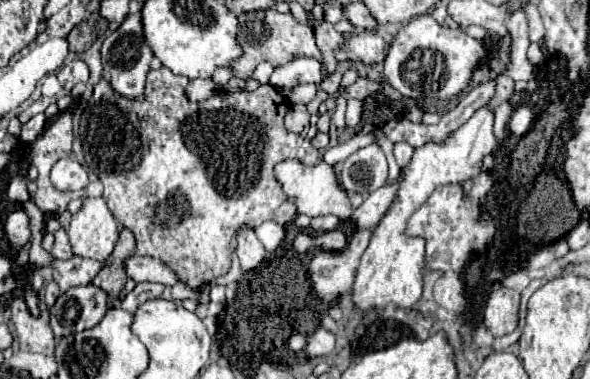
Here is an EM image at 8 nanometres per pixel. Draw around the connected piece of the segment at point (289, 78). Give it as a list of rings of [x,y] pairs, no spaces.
[[[298,57],[284,67],[274,69],[270,77],[270,85],[278,91],[288,91],[298,83],[314,83],[322,81],[322,65],[314,57]]]

